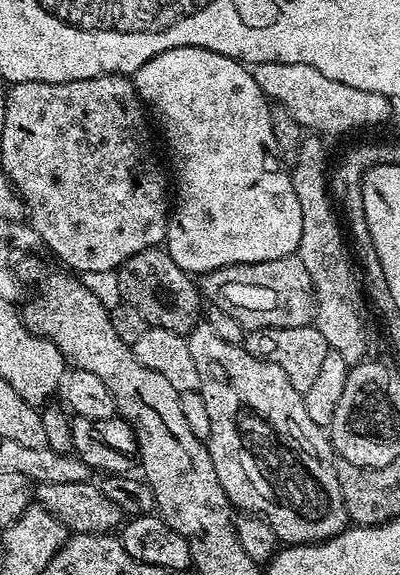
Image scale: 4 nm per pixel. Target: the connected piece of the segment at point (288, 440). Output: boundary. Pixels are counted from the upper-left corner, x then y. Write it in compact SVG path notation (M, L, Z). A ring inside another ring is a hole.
M201 322L187 336L187 345L189 354L193 354L193 362L197 365L197 374L199 375L199 392L205 398L205 406L209 413L209 438L206 440L206 446L209 454L213 458L213 470L217 470L217 482L225 490L225 494L231 500L232 507L245 514L254 514L263 517L271 526L273 526L276 539L284 545L292 544L314 544L323 540L330 540L339 535L348 525L347 511L345 510L344 499L341 498L341 482L339 481L339 464L335 455L335 448L331 444L330 435L305 410L303 393L293 390L289 378L285 378L285 370L281 366L273 366L273 362L265 362L261 358L253 358L238 344L230 344L217 336L213 326L209 323Z

